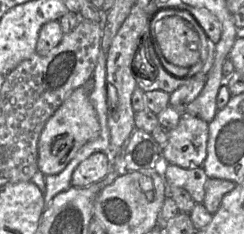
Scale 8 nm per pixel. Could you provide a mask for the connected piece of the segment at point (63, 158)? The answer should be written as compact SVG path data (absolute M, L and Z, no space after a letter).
M83 86L73 90L47 120L38 140L38 168L46 175L61 172L79 149L98 137L100 125L89 95Z

